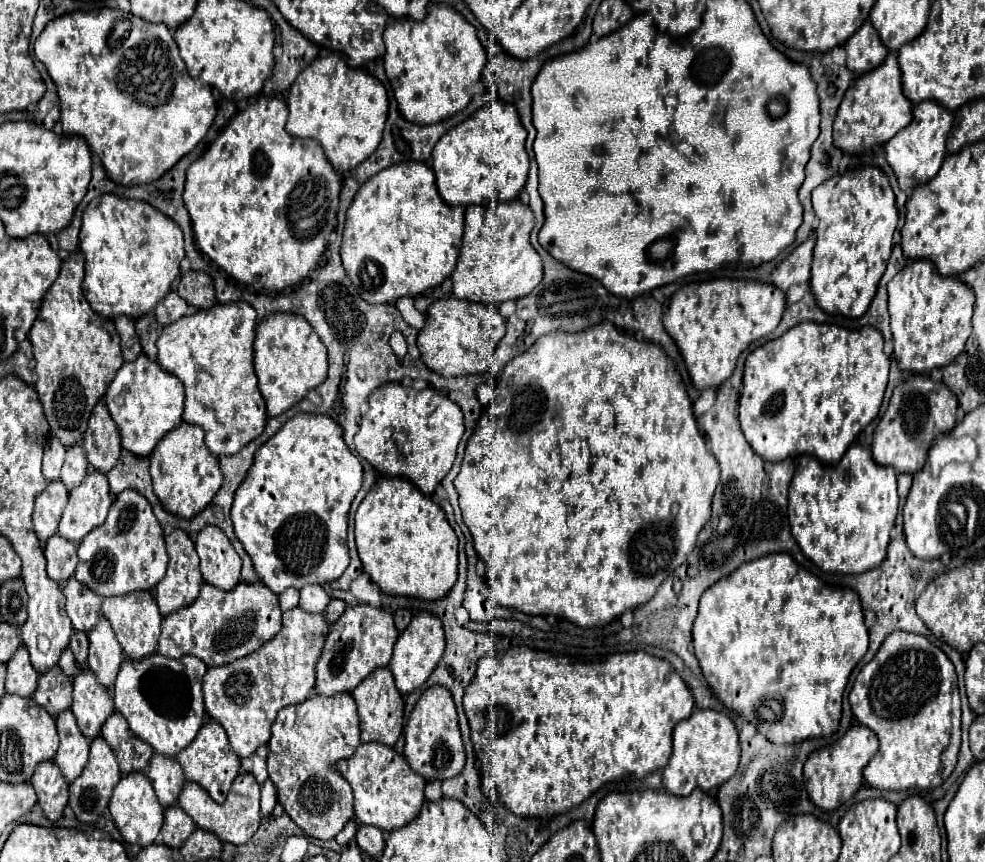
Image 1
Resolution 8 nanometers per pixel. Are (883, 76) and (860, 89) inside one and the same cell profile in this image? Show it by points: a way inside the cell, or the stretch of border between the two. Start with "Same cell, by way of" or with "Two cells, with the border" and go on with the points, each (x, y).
Same cell, by way of (871, 82)

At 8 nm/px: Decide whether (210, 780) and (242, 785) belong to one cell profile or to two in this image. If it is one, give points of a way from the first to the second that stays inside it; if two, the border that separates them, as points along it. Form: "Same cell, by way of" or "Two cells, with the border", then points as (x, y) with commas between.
Two cells, with the border (186, 781), (196, 782), (201, 788), (206, 790), (206, 793), (211, 795), (213, 800), (221, 803), (225, 801), (233, 780), (240, 773)

